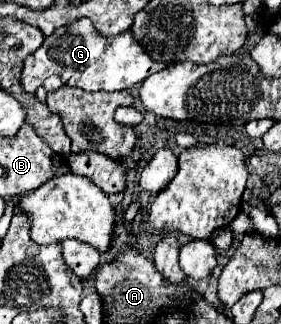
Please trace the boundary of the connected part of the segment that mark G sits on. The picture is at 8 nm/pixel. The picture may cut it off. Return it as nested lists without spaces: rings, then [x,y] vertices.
[[[81,17],[71,25],[55,29],[49,37],[45,37],[43,45],[35,51],[35,55],[25,57],[21,83],[29,95],[35,95],[49,75],[61,75],[65,85],[79,87],[85,91],[123,91],[143,81],[151,73],[161,71],[163,67],[163,63],[153,61],[143,51],[143,47],[131,37],[129,31],[105,37],[93,27],[91,19]]]

